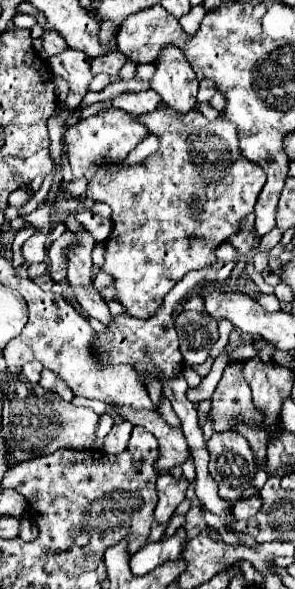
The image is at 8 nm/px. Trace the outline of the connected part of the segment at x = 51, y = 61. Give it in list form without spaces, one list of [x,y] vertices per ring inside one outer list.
[[[67,49],[61,55],[49,57],[47,65],[55,75],[61,75],[69,83],[69,95],[63,105],[69,109],[77,109],[81,99],[89,91],[89,83],[93,81],[91,59],[83,51]]]

